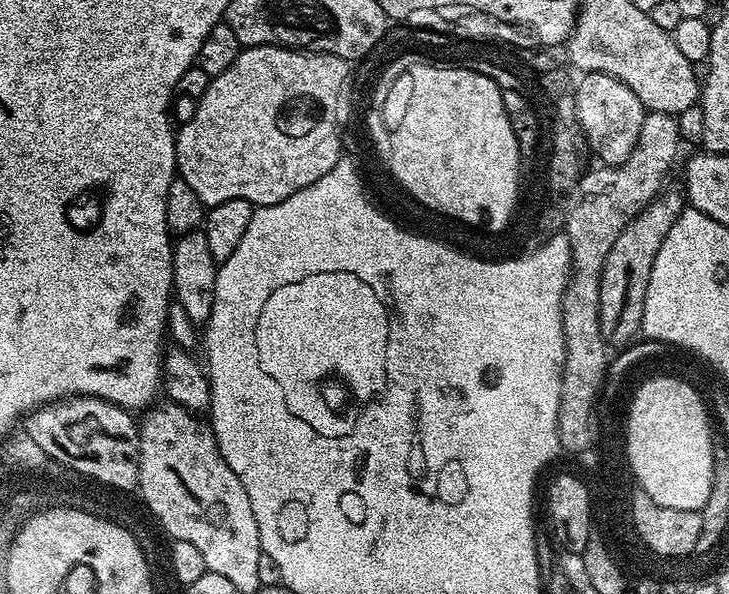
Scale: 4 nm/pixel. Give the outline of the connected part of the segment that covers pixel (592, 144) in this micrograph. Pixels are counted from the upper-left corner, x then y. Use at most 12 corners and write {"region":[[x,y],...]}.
{"region":[[616,76],[574,88],[587,147],[620,164],[638,142],[644,103]]}

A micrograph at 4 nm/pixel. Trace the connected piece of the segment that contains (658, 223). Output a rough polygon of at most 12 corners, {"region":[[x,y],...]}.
{"region":[[661,191],[618,234],[628,259],[624,305],[610,336],[640,336],[650,270],[686,210],[683,191]]}

